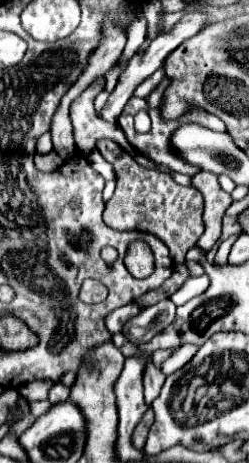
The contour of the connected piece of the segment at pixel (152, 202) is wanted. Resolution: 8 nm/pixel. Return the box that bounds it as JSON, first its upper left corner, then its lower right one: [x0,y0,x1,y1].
[97,139,203,263]

